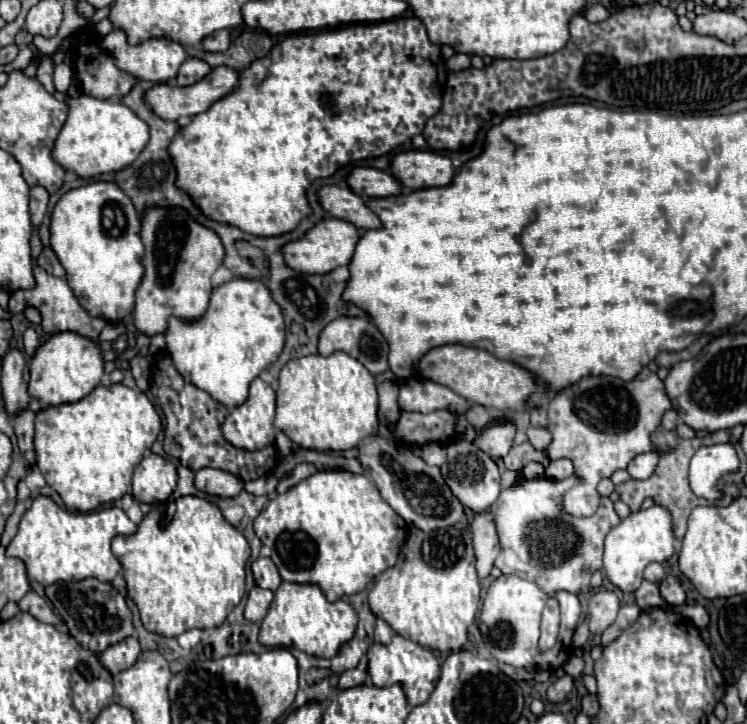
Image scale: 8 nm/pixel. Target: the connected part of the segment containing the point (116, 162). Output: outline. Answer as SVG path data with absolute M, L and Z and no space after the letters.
M92 96L68 98L68 118L54 142L52 158L66 170L74 172L80 178L94 178L104 172L118 172L118 168L126 168L138 158L138 152L146 148L148 126L138 120L130 108L120 102L98 100Z

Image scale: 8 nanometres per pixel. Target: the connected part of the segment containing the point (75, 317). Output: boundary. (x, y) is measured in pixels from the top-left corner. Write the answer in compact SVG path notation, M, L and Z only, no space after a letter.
M34 262L34 278L36 278L36 286L32 290L16 290L10 294L10 312L22 312L26 306L34 306L40 310L42 314L42 328L48 334L56 334L56 332L80 332L80 336L86 336L90 340L98 340L98 334L102 332L102 328L106 326L106 322L102 318L90 318L88 312L80 306L78 298L72 294L68 282L64 278L56 278L50 276L46 270L42 270L36 262Z

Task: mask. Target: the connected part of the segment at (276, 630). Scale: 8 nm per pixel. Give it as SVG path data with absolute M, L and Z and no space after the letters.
M282 582L274 594L270 610L260 626L260 644L268 648L298 648L318 658L332 658L340 646L352 640L358 616L346 600L328 602L322 590L314 584L290 584Z

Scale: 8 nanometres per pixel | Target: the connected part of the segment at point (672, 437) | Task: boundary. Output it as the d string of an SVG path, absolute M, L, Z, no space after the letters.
M658 428L652 436L654 440L654 446L660 454L660 462L658 462L658 468L654 470L654 474L648 478L648 480L628 480L628 482L622 482L616 486L616 492L620 494L620 500L628 504L630 512L638 512L640 510L640 504L644 498L652 498L654 504L658 506L664 506L670 514L672 514L672 524L674 524L674 538L676 542L680 544L680 540L684 538L686 534L686 522L688 522L688 516L692 512L692 508L700 506L700 504L710 504L706 502L704 498L698 498L690 486L688 486L688 462L690 458L694 456L694 452L700 448L700 446L712 446L712 444L720 444L722 440L730 440L730 430L718 430L706 438L692 438L692 440L684 440L680 438L676 432L672 430L664 430L664 428Z

